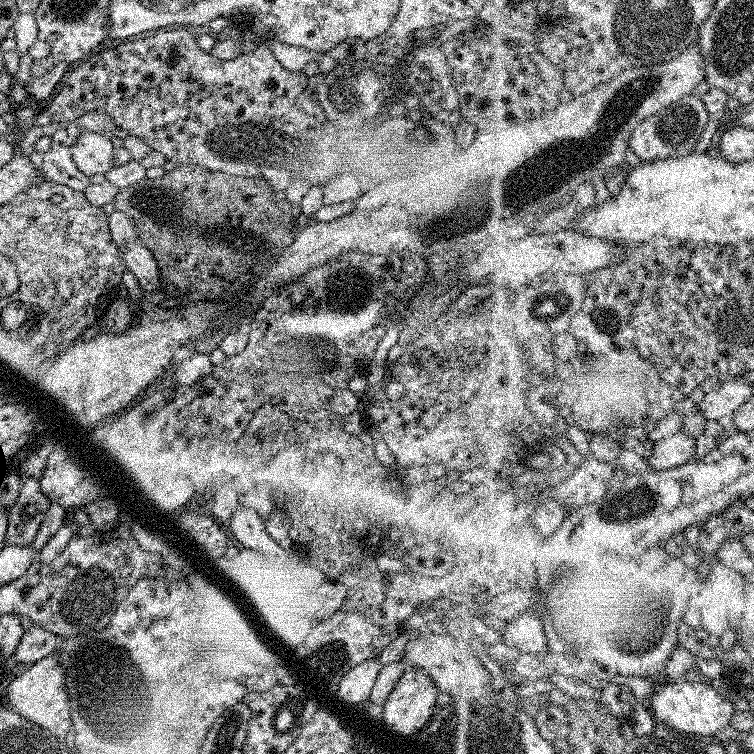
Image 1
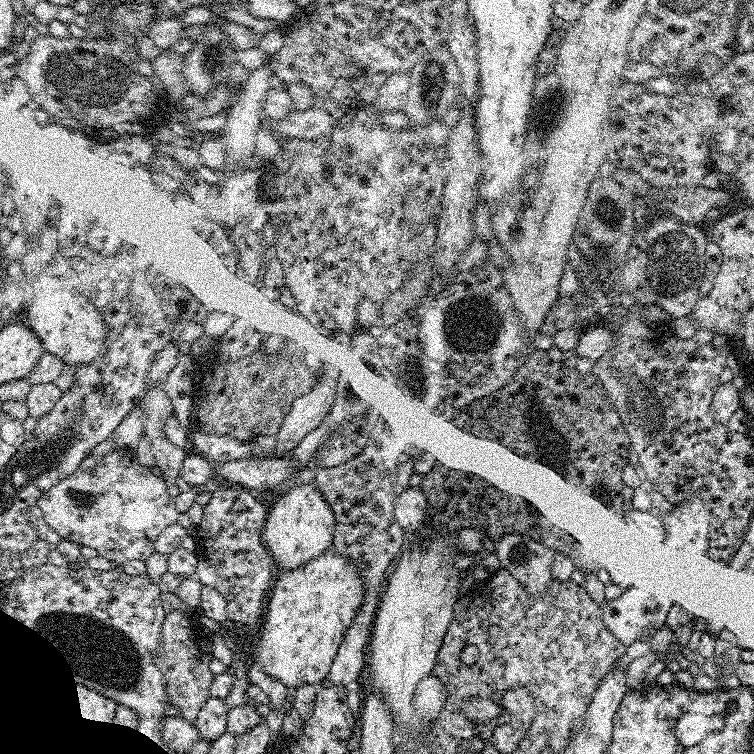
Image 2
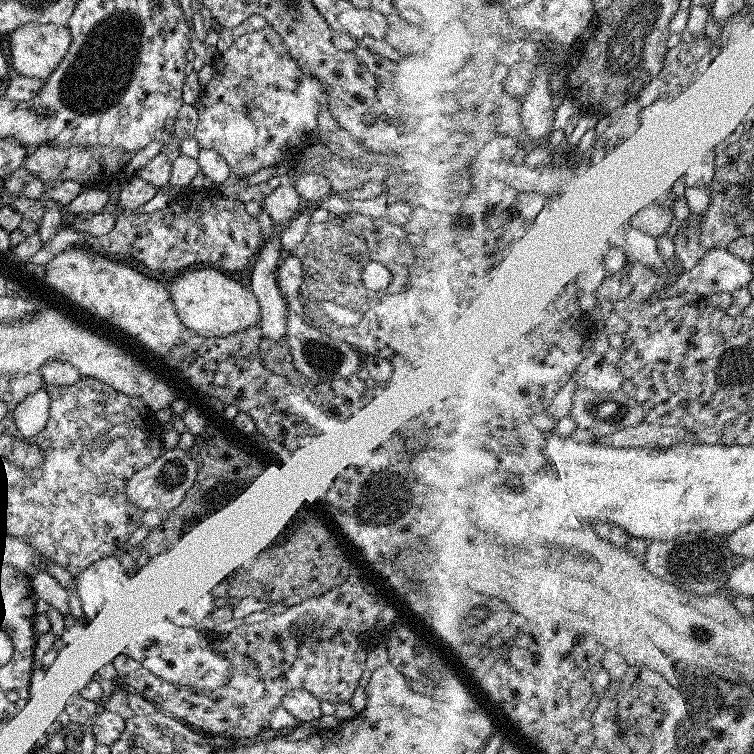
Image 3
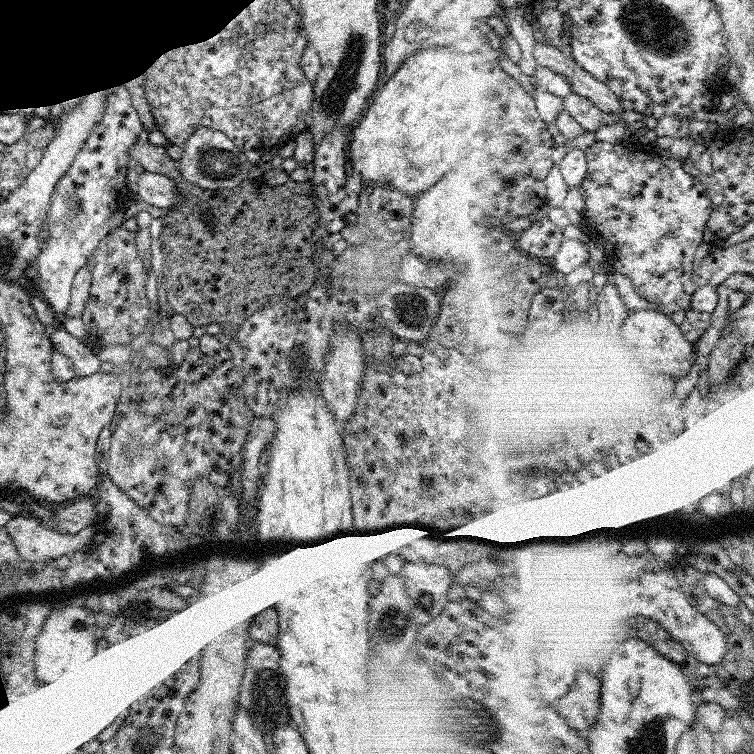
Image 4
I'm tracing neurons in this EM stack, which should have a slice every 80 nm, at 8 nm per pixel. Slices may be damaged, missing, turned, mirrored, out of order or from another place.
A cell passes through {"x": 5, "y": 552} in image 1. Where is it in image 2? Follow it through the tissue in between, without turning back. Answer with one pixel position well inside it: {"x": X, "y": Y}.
{"x": 211, "y": 725}

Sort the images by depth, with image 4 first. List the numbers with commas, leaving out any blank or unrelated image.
4, 3, 2, 1

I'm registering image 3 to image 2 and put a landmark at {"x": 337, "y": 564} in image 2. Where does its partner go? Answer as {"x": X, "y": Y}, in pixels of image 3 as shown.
{"x": 156, "y": 334}

